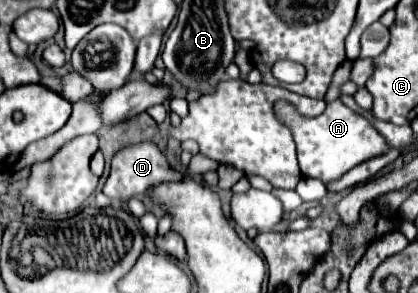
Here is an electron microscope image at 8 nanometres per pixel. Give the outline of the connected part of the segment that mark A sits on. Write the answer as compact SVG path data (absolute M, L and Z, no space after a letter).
M340 100L326 104L326 110L316 118L300 118L298 112L294 110L294 106L290 106L288 102L278 102L274 106L274 110L276 110L278 118L290 126L290 130L294 134L302 174L310 176L310 178L320 178L324 184L338 180L354 166L362 164L364 160L370 160L386 150L384 138L372 128L372 124L366 118L362 118L360 114L346 108Z

